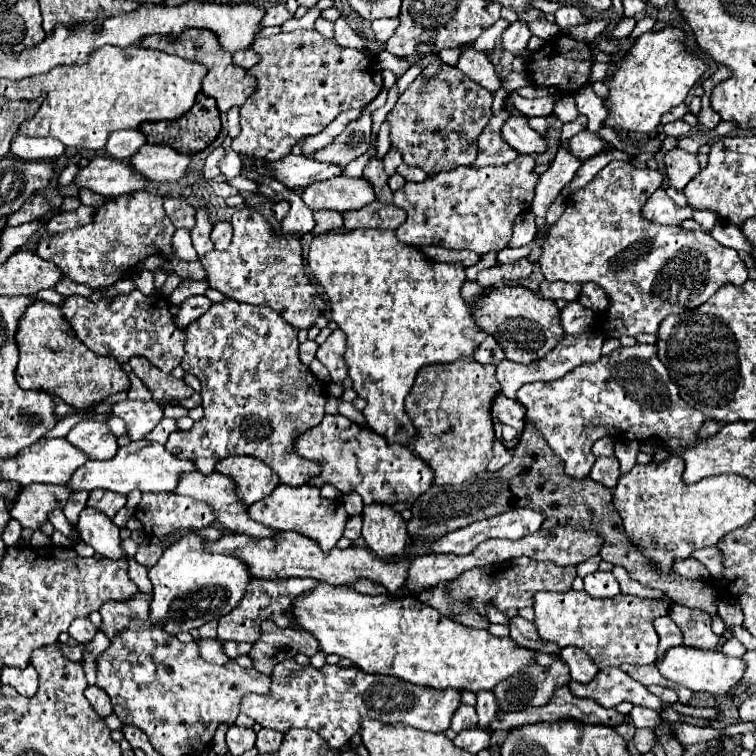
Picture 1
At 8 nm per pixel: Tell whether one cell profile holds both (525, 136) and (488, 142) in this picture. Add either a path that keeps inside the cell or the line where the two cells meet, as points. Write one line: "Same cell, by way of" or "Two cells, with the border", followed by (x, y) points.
Two cells, with the border (503, 110), (508, 113), (508, 117), (501, 127), (501, 137), (518, 154)

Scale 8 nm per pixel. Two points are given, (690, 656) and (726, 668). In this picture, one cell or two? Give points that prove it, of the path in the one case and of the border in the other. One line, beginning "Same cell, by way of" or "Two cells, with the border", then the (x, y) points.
Same cell, by way of (713, 677)

